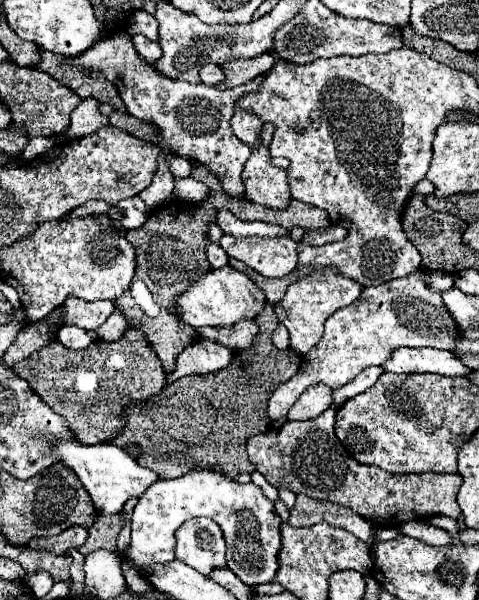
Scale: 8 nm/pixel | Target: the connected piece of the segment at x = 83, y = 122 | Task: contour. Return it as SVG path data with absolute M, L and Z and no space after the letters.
M84 99L74 111L72 111L72 121L70 127L62 133L62 135L76 135L76 137L84 137L90 135L94 131L98 131L100 127L108 125L108 117L102 115L98 111L100 103L96 99Z

